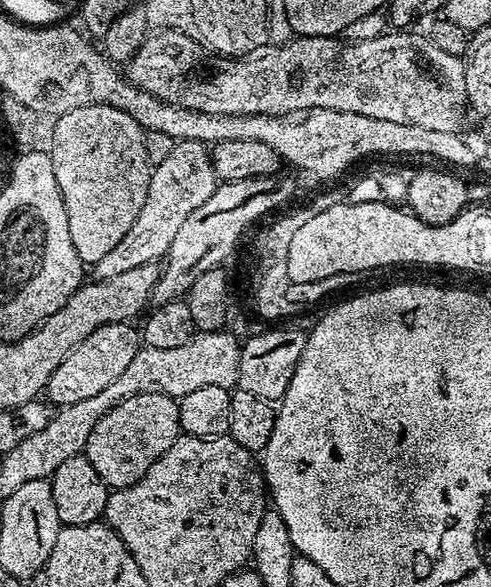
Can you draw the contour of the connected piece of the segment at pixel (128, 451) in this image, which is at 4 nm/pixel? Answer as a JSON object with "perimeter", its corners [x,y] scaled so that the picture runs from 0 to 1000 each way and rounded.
{"perimeter":[[[316,666],[293,670],[261,676],[204,714],[204,724],[196,724],[187,744],[179,744],[171,773],[187,785],[187,799],[204,806],[218,831],[259,830],[285,819],[285,813],[310,799],[314,787],[367,746],[369,734],[358,681]]]}

